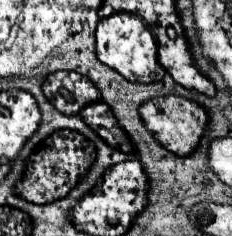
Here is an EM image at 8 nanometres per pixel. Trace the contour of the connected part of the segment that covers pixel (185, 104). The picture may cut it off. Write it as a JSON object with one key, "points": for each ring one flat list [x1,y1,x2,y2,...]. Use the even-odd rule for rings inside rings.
{"points":[[164,96,164,98,152,98,148,102,144,102,140,106,140,116,144,118,144,124,150,132,154,132,156,140,160,140,160,144,164,148,168,148,170,152,178,154,178,156,188,156,198,148,200,138,204,136,204,132,210,126,210,116,208,110,204,106,200,106,194,100,182,98,182,96]]}

